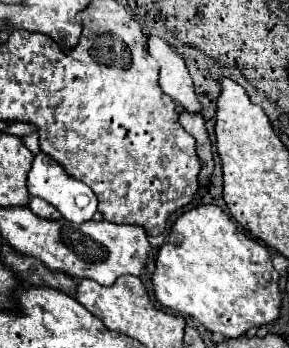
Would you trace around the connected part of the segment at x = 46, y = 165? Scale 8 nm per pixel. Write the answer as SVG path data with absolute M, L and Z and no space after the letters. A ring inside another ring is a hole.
M38 153L35 156L27 177L27 189L30 191L30 195L40 197L40 199L48 201L50 205L54 205L66 221L76 223L76 225L90 221L98 207L98 201L96 201L94 193L90 193L90 187L82 185L82 181L74 181L72 177L66 177L66 171L46 153Z

